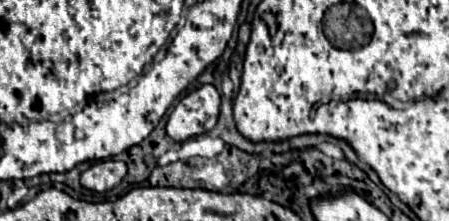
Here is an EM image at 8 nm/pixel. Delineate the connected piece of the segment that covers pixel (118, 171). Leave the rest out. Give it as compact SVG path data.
M105 160L93 164L81 174L81 184L93 192L107 192L121 184L127 174L127 166L121 160Z

